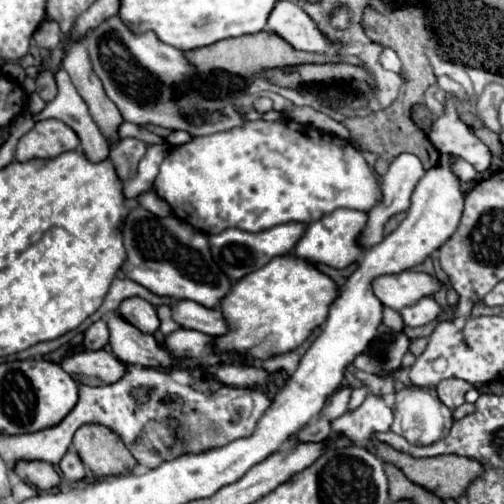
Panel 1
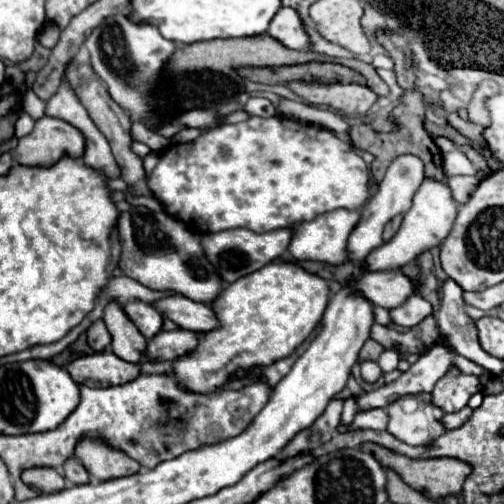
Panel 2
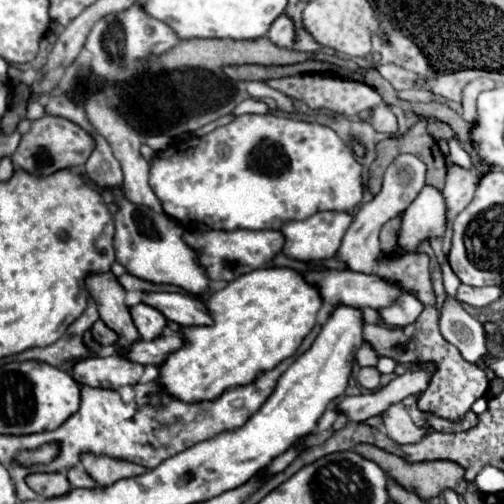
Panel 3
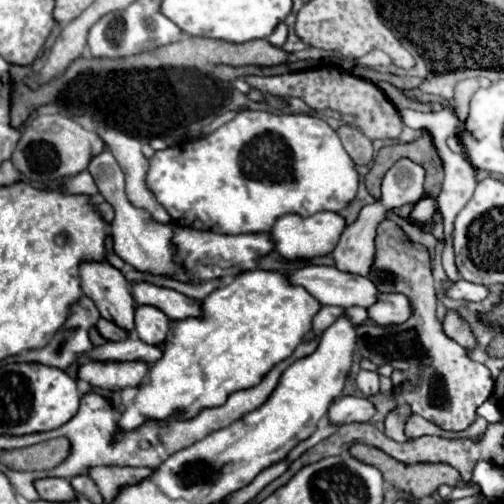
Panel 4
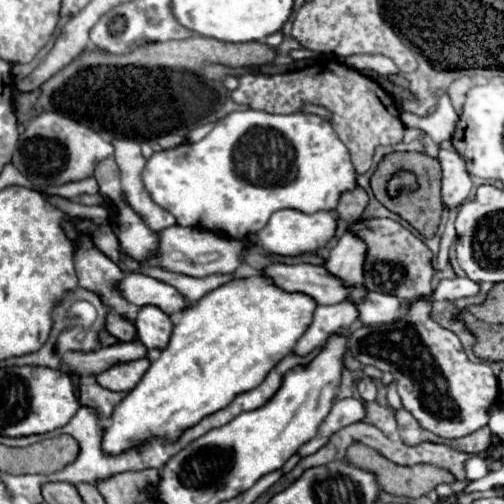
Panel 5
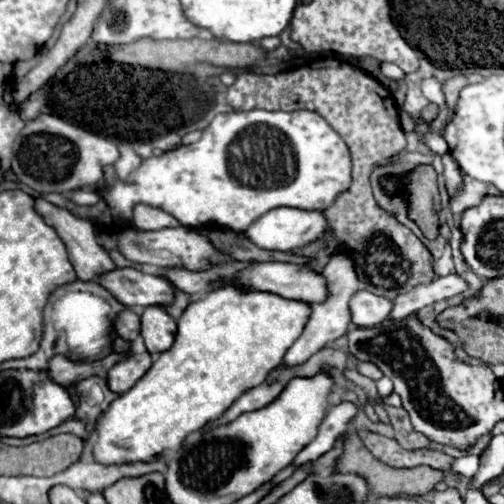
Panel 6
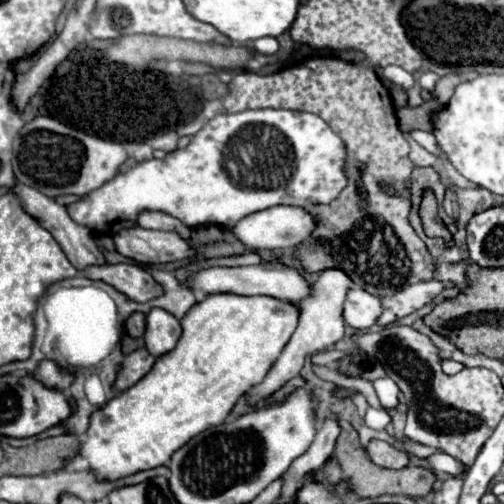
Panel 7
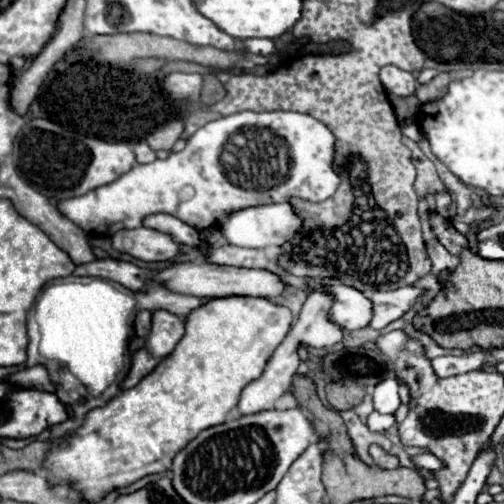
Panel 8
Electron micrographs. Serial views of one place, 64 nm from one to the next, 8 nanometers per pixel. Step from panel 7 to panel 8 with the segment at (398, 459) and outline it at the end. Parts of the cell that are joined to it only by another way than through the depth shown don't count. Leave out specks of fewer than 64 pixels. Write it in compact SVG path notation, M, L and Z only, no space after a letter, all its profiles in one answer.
M372 446L370 448L370 454L378 462L380 468L396 468L398 466L398 460L394 456L390 456L388 452L384 452L380 446Z

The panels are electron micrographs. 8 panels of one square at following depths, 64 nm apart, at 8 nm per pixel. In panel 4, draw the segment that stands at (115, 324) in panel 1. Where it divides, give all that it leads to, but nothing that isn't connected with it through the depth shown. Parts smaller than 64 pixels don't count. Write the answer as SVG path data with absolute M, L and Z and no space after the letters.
M100 260L80 264L80 288L96 302L104 318L126 330L134 330L134 318L130 312L130 308L134 308L134 300L128 292L128 282L110 262Z

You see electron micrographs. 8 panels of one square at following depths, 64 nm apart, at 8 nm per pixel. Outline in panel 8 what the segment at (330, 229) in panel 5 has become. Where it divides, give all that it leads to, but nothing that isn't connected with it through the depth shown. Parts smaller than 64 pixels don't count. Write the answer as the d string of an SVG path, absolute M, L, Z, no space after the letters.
M272 202L272 204L260 204L256 208L242 208L240 212L232 212L228 220L220 220L216 222L216 226L226 238L226 242L234 246L266 248L266 246L280 246L284 240L290 240L294 234L298 234L302 222L294 214L288 202Z

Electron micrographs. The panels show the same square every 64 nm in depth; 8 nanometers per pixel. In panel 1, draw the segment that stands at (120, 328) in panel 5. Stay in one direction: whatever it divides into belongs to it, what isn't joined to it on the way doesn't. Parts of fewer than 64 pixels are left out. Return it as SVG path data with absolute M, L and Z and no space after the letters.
M104 320L94 322L84 334L84 348L86 350L102 350L108 344L108 326Z

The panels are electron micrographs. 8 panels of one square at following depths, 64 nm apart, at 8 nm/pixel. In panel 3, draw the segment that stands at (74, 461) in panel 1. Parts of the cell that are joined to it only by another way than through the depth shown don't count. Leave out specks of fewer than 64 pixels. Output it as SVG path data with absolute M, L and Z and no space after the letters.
M82 466L70 468L66 476L68 476L68 482L70 482L74 488L96 488L94 480L88 476L88 472L84 472Z

